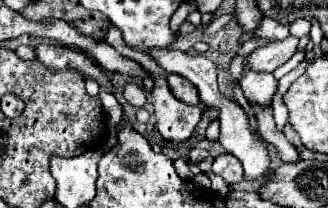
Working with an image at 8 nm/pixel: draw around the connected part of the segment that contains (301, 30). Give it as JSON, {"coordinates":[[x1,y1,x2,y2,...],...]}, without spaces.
{"coordinates":[[298,19,289,25,289,33,299,39,310,33,311,23,306,19]]}

